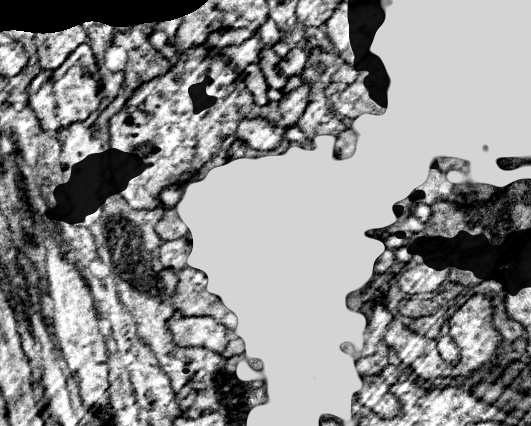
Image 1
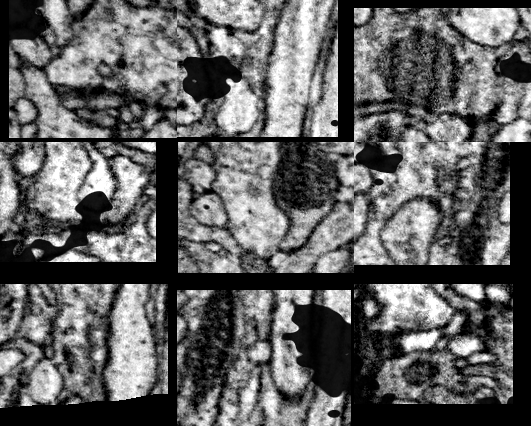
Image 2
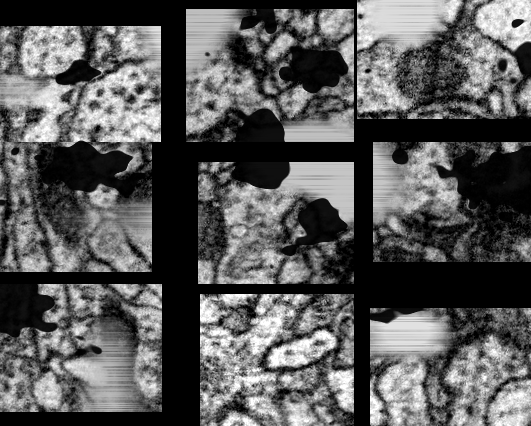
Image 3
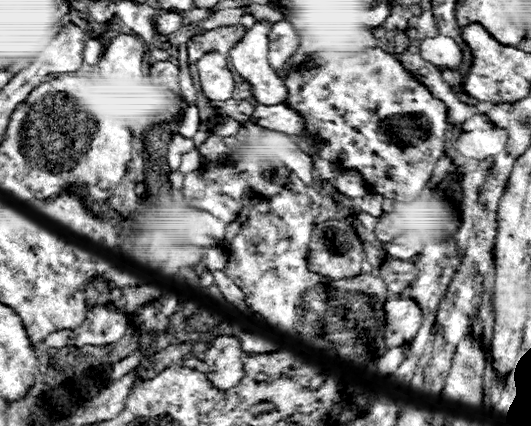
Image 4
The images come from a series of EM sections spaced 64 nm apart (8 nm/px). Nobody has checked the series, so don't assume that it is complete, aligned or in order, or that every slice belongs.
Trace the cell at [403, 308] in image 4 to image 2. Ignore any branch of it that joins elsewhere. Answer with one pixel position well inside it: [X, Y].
[328, 266]

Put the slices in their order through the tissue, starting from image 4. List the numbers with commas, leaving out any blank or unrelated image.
4, 1, 3, 2

